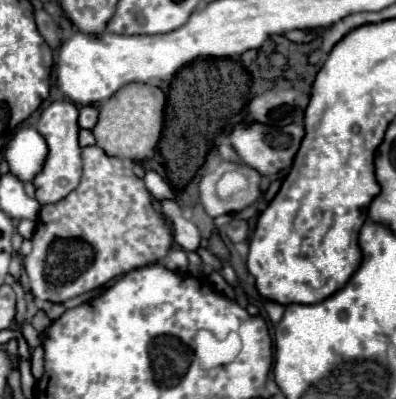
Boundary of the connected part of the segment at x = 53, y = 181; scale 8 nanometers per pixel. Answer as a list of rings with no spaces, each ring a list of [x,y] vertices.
[[[70,101],[52,103],[40,115],[40,121],[38,121],[36,129],[48,145],[48,155],[44,159],[42,171],[32,181],[34,187],[36,187],[36,199],[38,199],[40,205],[60,201],[80,181],[80,175],[82,175],[82,159],[80,159],[80,145],[78,145],[80,127],[78,127],[76,119],[78,119],[78,107],[74,107],[74,103],[70,103]]]

